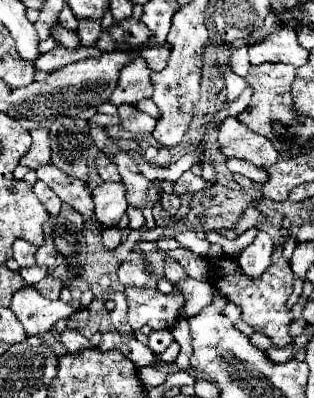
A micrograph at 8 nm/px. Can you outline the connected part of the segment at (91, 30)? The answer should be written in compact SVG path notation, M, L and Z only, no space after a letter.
M83 19L83 23L79 23L79 39L81 39L83 47L95 45L99 33L101 33L101 21Z

